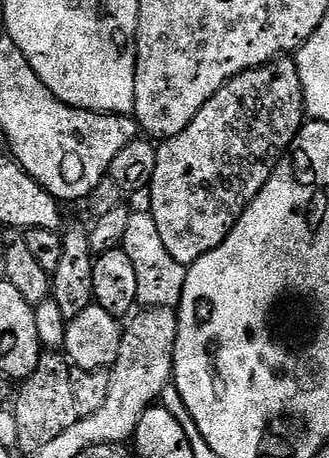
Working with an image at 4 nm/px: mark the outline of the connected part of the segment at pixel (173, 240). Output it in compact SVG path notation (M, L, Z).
M276 61L269 69L246 71L233 78L203 106L201 113L180 135L158 144L157 169L149 188L151 204L149 210L157 221L161 241L171 256L184 265L195 263L205 253L217 249L239 224L247 207L261 193L269 177L291 150L299 128L305 122L303 86L294 62Z

